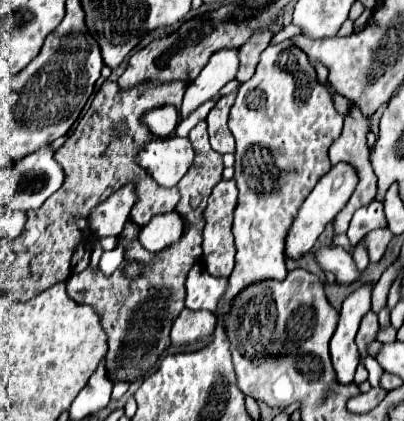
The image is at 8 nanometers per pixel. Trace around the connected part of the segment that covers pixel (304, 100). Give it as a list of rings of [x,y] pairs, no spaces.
[[[291,40],[281,44],[267,46],[261,52],[261,60],[257,64],[255,74],[241,84],[235,104],[229,114],[229,130],[235,136],[235,182],[239,188],[239,200],[235,208],[233,220],[233,236],[237,246],[235,268],[229,276],[229,288],[223,300],[231,300],[239,294],[241,288],[265,280],[275,278],[283,280],[287,276],[285,266],[285,236],[297,216],[303,200],[315,188],[317,180],[331,170],[329,162],[329,146],[339,138],[343,130],[343,116],[335,110],[329,90],[317,80],[315,68],[307,60],[305,52],[299,52]]]

